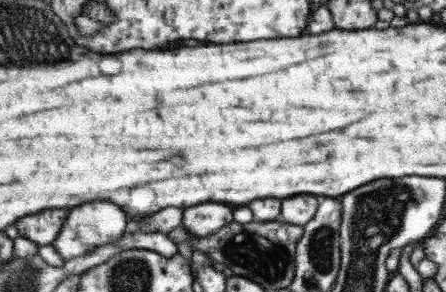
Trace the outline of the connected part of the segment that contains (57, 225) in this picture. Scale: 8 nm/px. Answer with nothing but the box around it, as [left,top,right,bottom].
[18,210,70,246]

